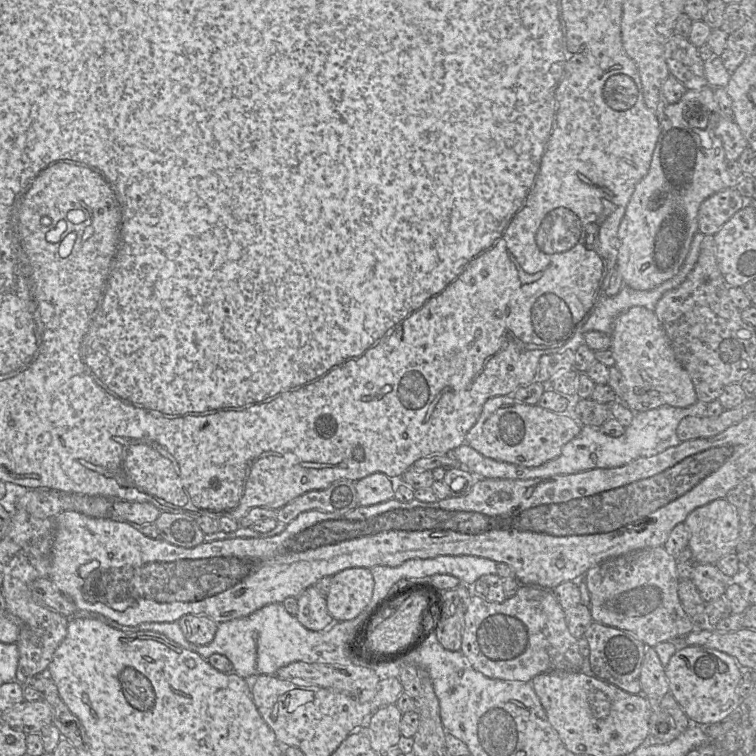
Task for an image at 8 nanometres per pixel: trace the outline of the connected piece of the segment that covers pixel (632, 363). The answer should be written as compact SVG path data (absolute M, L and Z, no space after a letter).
M639 306L629 308L616 318L610 337L615 366L626 384L623 403L633 412L661 406L687 408L698 401L692 379L676 358L666 330L654 311Z

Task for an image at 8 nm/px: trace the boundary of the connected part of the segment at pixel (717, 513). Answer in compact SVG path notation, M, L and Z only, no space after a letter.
M725 498L695 509L687 516L684 524L690 534L688 548L692 551L696 564L714 565L724 556L734 553L739 536L739 517L736 508Z

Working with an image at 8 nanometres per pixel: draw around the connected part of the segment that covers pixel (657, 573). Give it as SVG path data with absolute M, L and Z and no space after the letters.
M663 546L606 560L590 568L583 576L583 581L590 594L589 609L593 621L626 631L646 646L655 647L662 642L681 640L695 629L678 597L680 579L676 557L670 555Z

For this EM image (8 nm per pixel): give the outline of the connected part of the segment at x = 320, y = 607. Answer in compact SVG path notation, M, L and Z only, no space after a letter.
M315 586L307 588L297 597L297 600L296 617L308 630L322 631L334 623L327 609L326 597L321 596Z

